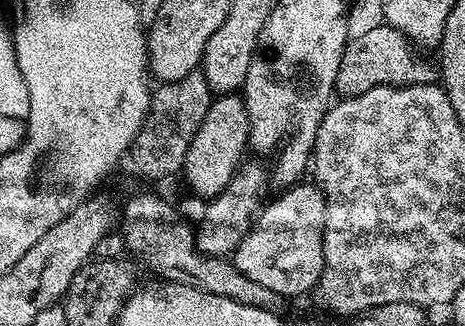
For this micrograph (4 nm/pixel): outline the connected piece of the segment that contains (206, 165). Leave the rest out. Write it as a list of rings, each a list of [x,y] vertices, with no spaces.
[[[223,93],[215,96],[208,107],[208,115],[204,115],[204,123],[196,131],[192,143],[188,147],[184,174],[190,180],[190,189],[201,199],[209,199],[220,195],[224,187],[232,179],[244,160],[250,143],[250,115],[246,106],[246,98],[238,93]]]

